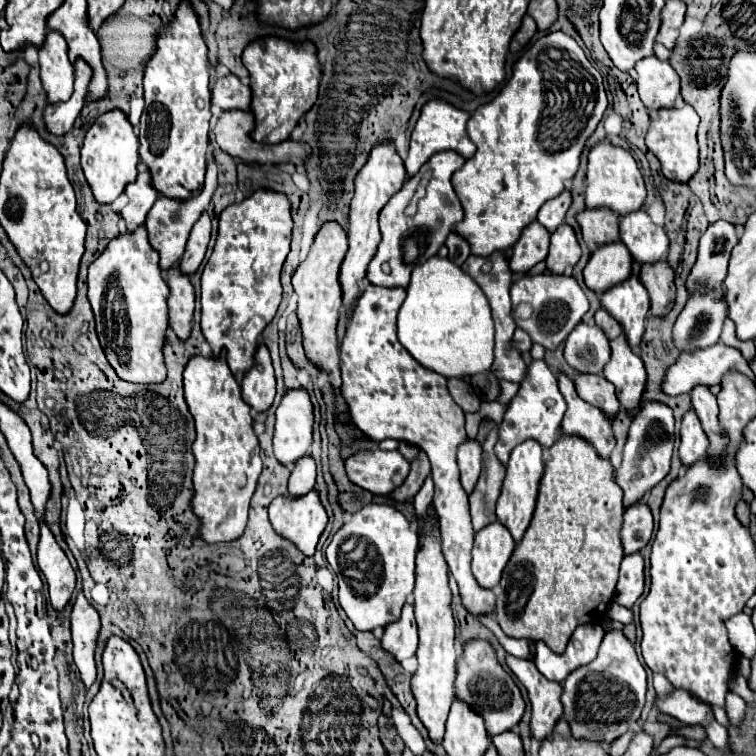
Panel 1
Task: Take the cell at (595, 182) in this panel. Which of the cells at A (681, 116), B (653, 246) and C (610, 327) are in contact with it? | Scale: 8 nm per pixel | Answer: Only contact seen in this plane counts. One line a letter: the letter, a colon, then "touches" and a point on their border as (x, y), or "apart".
A: apart
B: touches (630, 212)
C: apart

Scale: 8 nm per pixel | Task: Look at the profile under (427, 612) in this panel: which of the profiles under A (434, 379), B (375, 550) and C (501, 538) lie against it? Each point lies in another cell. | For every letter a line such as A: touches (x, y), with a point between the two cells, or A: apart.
A: touches (441, 546)
B: touches (414, 564)
C: apart

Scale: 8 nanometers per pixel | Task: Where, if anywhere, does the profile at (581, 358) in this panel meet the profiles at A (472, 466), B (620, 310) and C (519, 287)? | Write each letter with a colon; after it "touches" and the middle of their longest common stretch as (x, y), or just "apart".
A: apart
B: apart
C: touches (570, 332)

